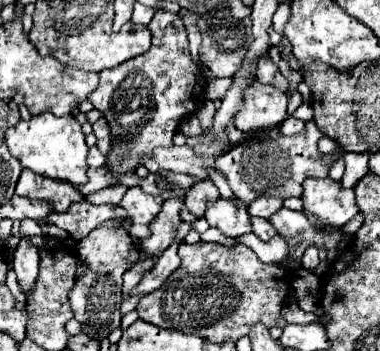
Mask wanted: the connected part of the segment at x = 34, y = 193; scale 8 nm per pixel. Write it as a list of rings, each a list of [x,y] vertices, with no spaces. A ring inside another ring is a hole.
[[[30,169],[22,171],[22,175],[18,179],[18,185],[16,185],[16,193],[24,195],[24,197],[32,197],[32,199],[52,201],[54,209],[58,213],[68,209],[68,205],[72,205],[72,201],[82,199],[82,195],[70,183],[36,175]]]

